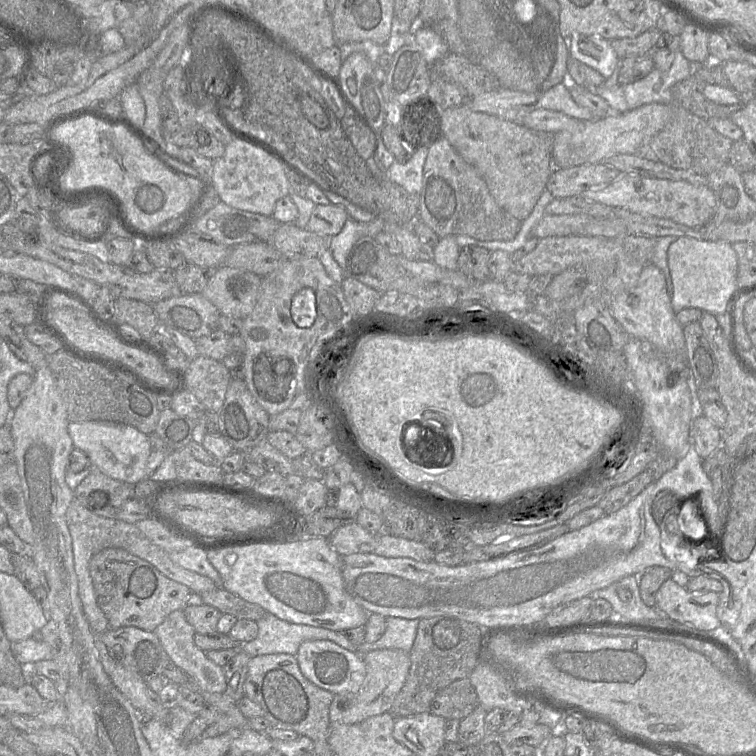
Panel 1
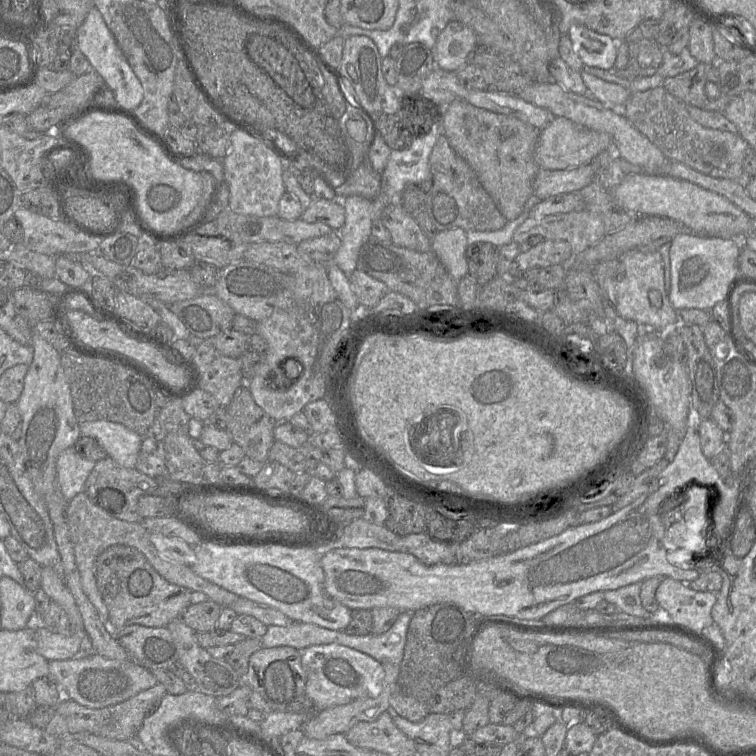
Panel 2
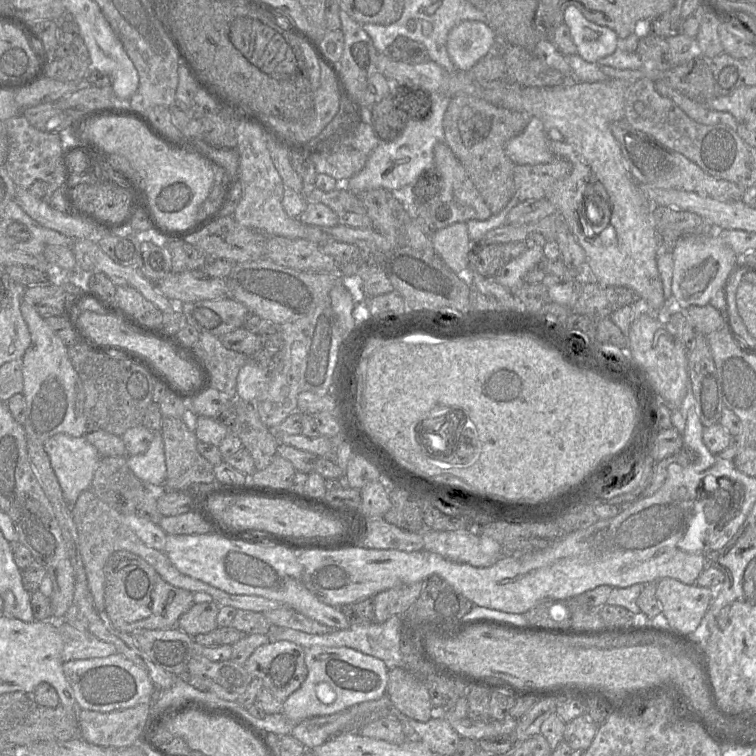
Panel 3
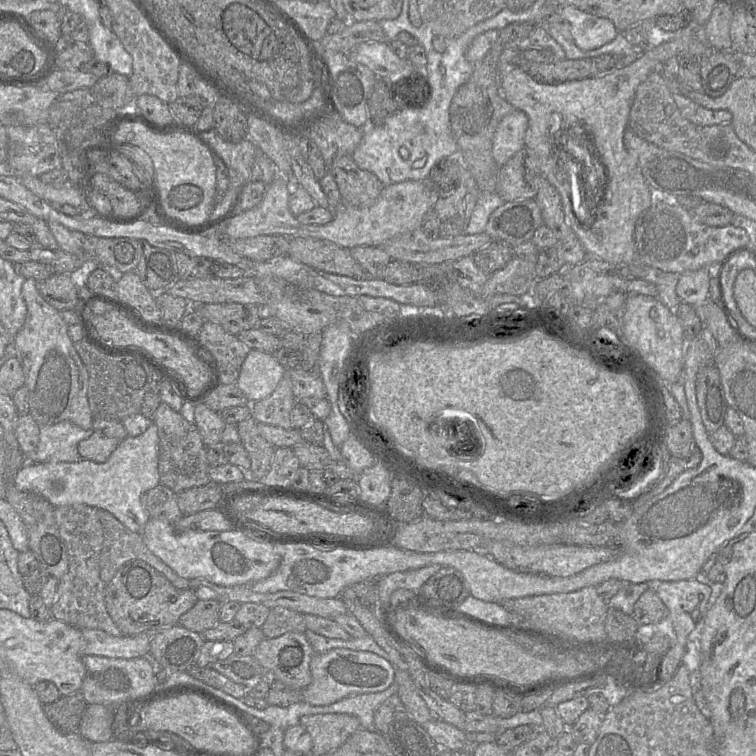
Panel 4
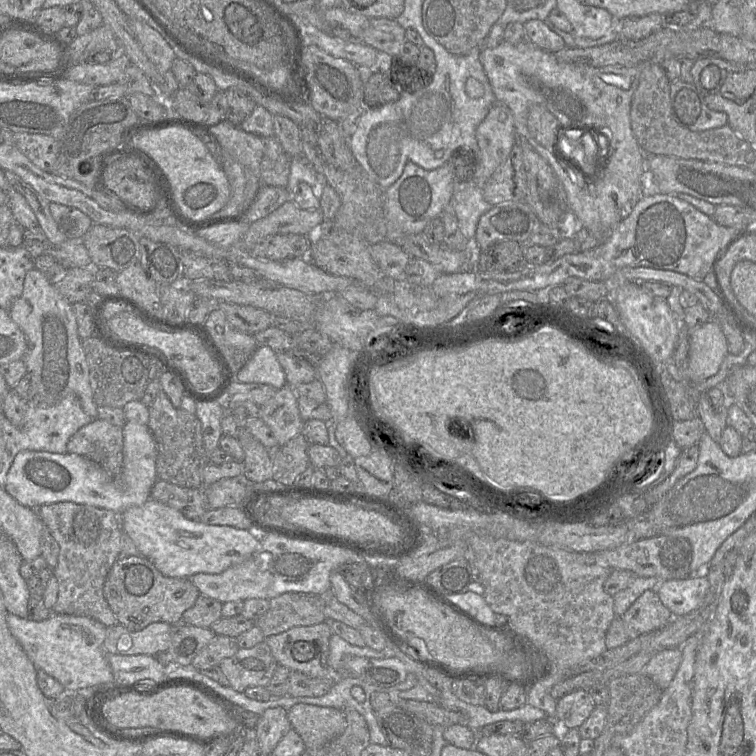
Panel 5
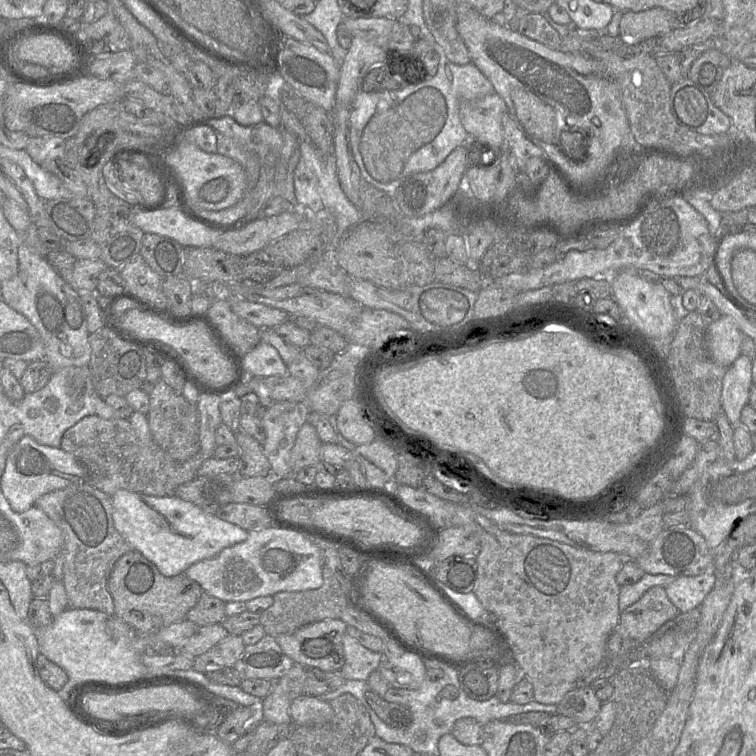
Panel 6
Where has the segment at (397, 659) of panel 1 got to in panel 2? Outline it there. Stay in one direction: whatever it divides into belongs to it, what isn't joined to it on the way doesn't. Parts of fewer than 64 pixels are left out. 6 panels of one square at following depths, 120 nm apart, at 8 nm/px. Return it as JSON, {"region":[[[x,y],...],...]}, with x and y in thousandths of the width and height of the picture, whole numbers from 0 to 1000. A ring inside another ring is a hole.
{"region":[[[505,878],[508,899],[499,922],[472,923],[417,943],[398,962],[402,974],[426,979],[440,971],[456,971],[471,956],[496,954],[505,943],[516,940],[516,921],[525,906],[529,880]]]}

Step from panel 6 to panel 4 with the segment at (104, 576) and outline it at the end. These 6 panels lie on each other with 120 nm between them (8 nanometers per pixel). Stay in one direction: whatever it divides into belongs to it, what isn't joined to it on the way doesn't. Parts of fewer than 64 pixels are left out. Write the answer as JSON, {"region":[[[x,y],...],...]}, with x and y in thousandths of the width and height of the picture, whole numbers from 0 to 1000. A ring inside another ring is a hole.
{"region":[[[110,667],[77,669],[71,684],[89,733],[90,754],[77,769],[74,791],[67,811],[79,820],[102,832],[135,833],[148,841],[161,841],[161,836],[146,816],[139,798],[139,778],[132,763],[132,731],[138,716],[138,702],[131,687],[130,673]]]}

